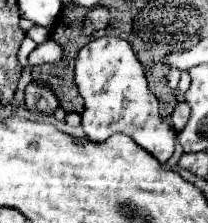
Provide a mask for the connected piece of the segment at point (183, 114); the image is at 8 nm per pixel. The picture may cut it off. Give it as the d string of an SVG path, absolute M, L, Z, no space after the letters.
M178 102L178 106L172 112L172 126L176 132L180 132L184 128L184 124L190 118L190 106L186 102Z

